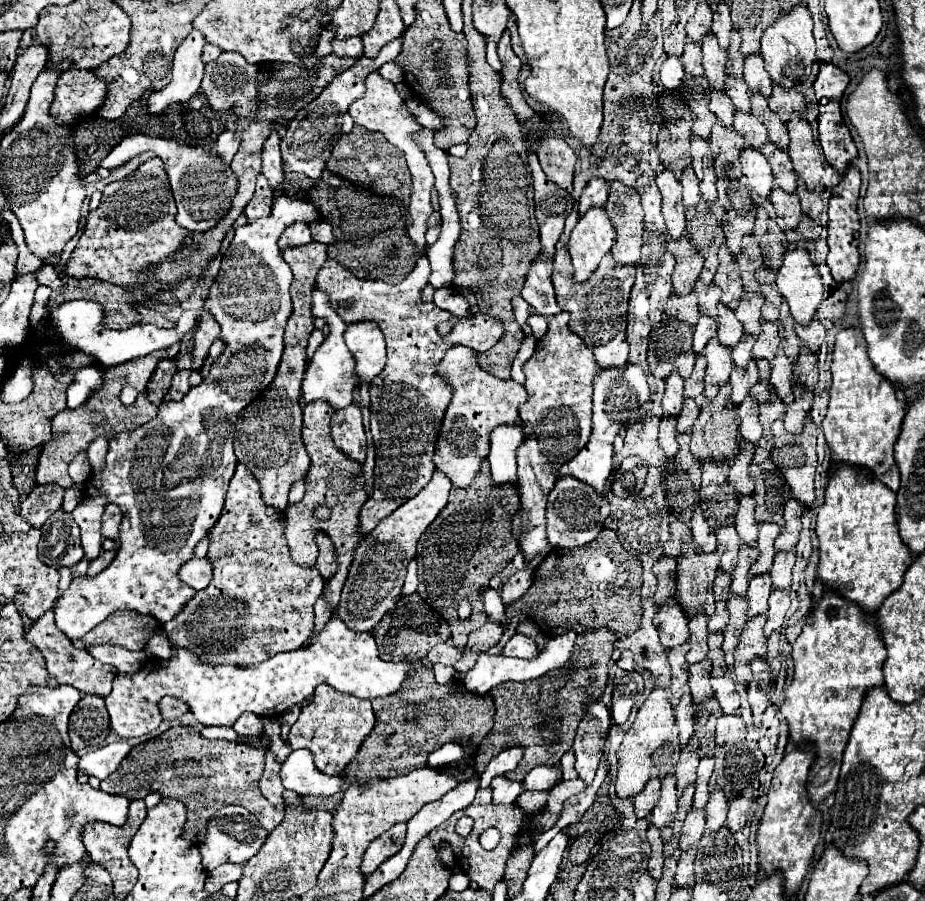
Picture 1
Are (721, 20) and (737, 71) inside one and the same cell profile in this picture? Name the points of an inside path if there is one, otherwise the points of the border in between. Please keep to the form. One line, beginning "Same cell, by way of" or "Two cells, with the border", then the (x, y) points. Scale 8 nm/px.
Two cells, with the border (726, 50), (729, 48), (730, 34), (733, 29)

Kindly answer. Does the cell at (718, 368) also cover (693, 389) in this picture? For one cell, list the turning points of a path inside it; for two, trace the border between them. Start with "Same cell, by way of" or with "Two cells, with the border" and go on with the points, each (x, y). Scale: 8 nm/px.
Two cells, with the border (702, 354), (704, 355), (704, 358), (707, 360), (708, 363), (704, 380), (704, 392)

